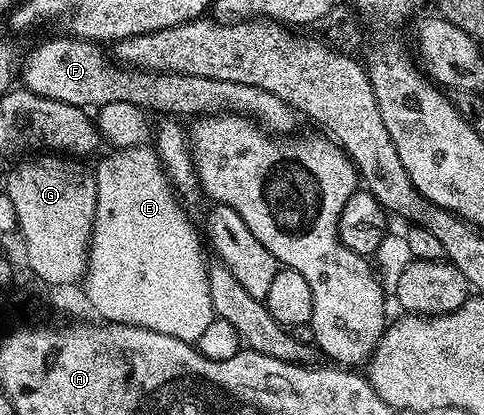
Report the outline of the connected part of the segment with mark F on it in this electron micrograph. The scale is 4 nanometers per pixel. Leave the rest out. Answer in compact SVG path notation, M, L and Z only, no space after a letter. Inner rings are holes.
M64 36L65 38L53 38L50 42L41 42L33 51L26 53L19 75L24 89L39 95L40 98L50 98L56 102L62 102L68 106L82 108L100 108L107 104L126 102L135 104L146 112L159 110L163 116L181 116L177 114L193 114L192 116L204 116L207 114L243 114L252 118L266 131L276 135L285 136L289 130L299 121L293 107L288 106L279 96L267 92L263 88L255 88L251 84L235 84L231 80L211 80L203 76L187 76L186 74L159 74L156 70L138 70L127 65L114 64L107 57L100 45L95 42L86 42L84 38Z

